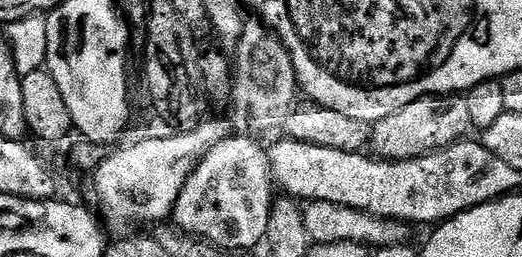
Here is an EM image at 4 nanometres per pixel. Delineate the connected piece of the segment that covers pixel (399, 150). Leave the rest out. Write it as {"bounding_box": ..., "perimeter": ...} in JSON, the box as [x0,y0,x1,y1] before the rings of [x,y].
{"bounding_box":[368,95,470,161],"perimeter":[[[431,95],[421,97],[412,103],[408,103],[408,107],[400,107],[400,111],[392,111],[392,115],[373,122],[368,149],[375,158],[383,161],[407,161],[417,157],[427,157],[429,153],[446,149],[450,145],[456,144],[457,141],[463,140],[467,136],[466,129],[469,130],[470,128],[468,103],[465,96]]]}

